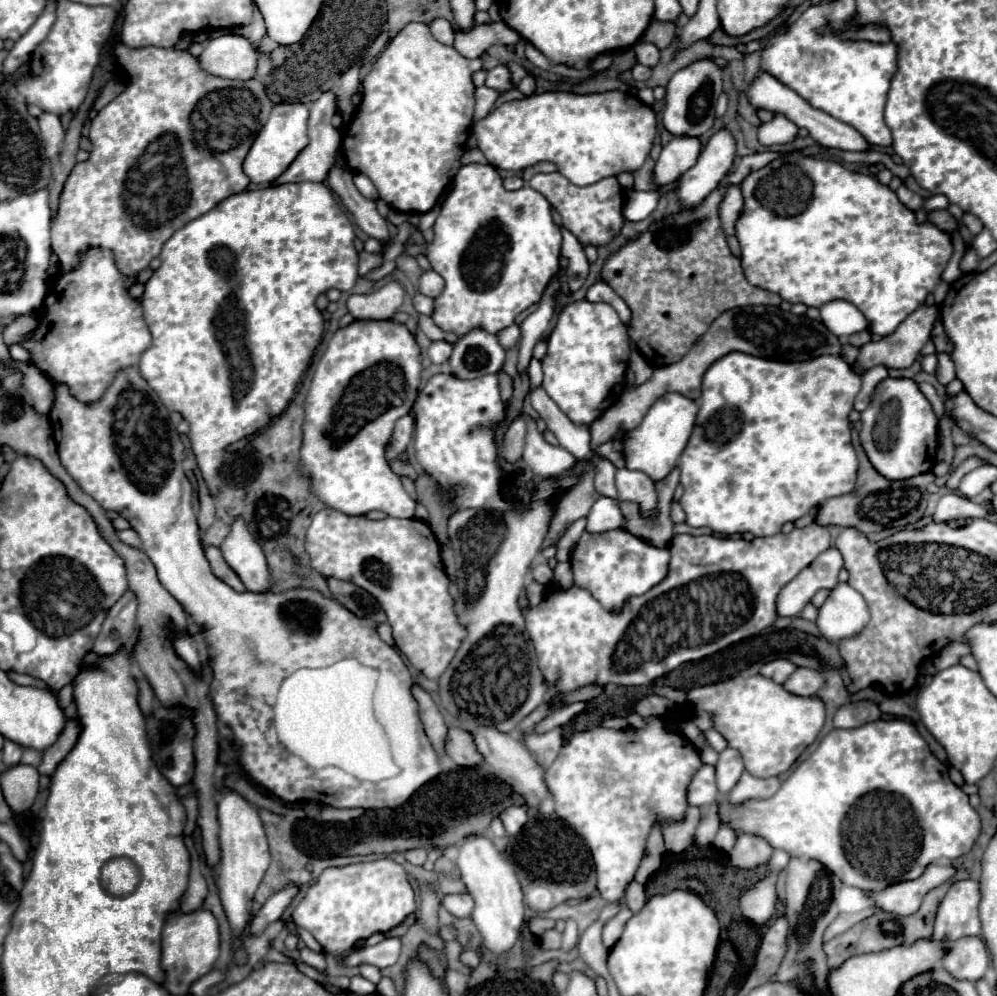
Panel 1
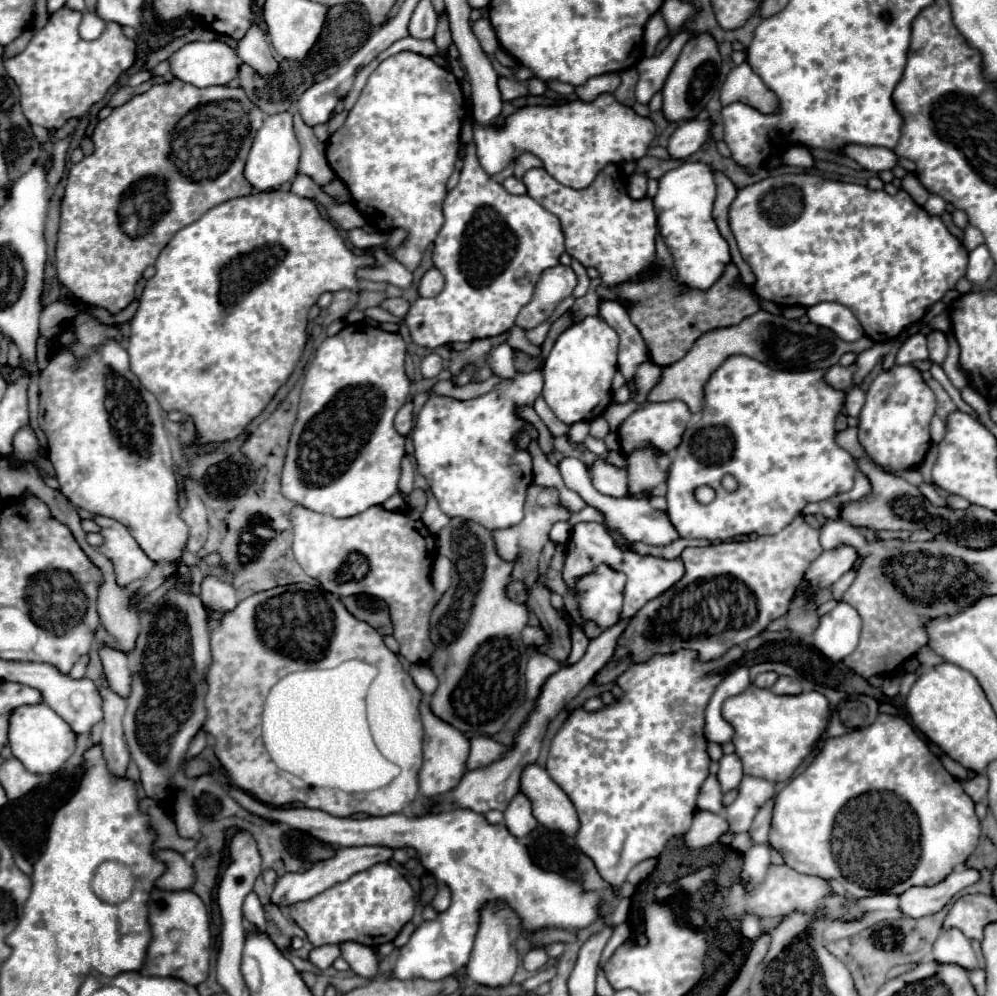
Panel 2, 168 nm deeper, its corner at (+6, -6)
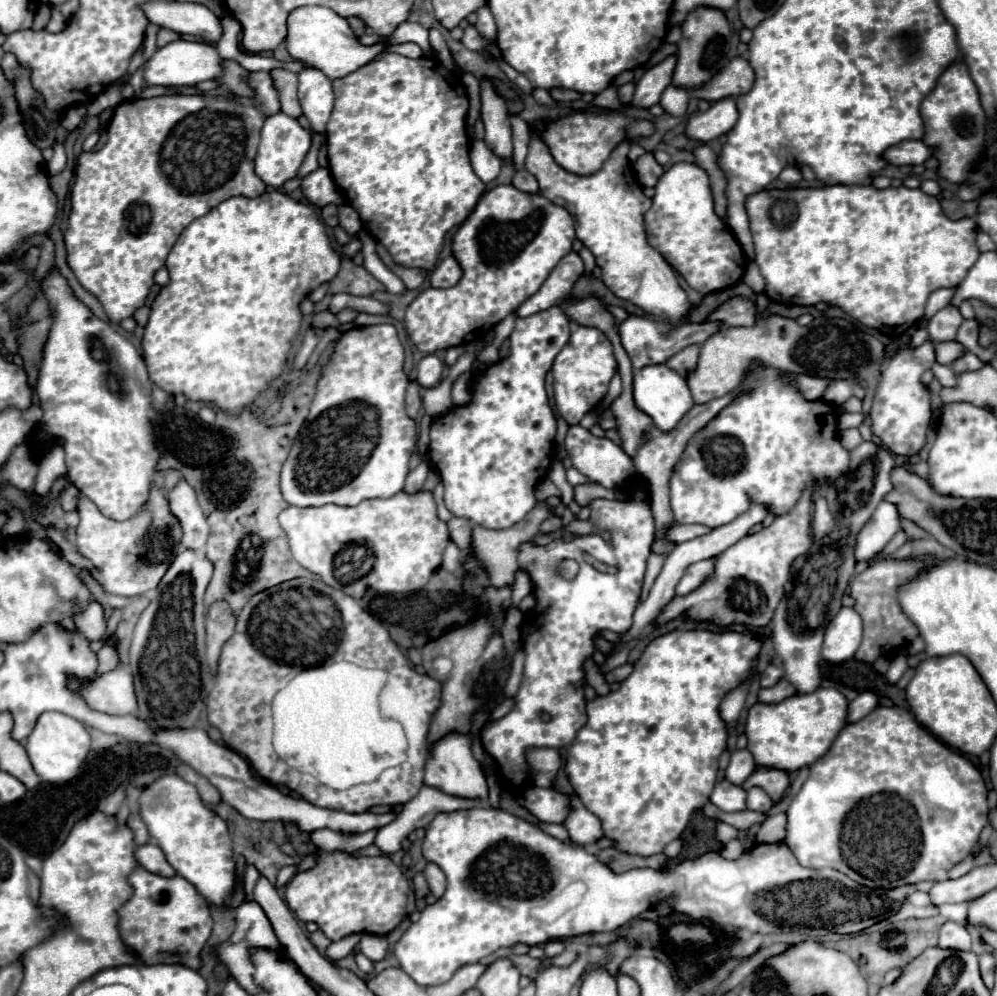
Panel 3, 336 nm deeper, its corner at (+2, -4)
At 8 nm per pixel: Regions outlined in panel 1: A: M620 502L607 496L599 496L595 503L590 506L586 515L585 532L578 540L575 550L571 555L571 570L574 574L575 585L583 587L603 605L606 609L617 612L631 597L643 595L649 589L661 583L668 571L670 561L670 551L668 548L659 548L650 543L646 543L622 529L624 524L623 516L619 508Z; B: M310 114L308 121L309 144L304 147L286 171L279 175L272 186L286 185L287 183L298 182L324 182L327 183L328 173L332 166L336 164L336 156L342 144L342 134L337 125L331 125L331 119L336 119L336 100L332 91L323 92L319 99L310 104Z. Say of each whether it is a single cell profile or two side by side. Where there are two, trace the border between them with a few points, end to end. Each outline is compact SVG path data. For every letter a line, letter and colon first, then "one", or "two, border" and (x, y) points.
A: two, border (621, 528), (600, 532), (585, 530)
B: one

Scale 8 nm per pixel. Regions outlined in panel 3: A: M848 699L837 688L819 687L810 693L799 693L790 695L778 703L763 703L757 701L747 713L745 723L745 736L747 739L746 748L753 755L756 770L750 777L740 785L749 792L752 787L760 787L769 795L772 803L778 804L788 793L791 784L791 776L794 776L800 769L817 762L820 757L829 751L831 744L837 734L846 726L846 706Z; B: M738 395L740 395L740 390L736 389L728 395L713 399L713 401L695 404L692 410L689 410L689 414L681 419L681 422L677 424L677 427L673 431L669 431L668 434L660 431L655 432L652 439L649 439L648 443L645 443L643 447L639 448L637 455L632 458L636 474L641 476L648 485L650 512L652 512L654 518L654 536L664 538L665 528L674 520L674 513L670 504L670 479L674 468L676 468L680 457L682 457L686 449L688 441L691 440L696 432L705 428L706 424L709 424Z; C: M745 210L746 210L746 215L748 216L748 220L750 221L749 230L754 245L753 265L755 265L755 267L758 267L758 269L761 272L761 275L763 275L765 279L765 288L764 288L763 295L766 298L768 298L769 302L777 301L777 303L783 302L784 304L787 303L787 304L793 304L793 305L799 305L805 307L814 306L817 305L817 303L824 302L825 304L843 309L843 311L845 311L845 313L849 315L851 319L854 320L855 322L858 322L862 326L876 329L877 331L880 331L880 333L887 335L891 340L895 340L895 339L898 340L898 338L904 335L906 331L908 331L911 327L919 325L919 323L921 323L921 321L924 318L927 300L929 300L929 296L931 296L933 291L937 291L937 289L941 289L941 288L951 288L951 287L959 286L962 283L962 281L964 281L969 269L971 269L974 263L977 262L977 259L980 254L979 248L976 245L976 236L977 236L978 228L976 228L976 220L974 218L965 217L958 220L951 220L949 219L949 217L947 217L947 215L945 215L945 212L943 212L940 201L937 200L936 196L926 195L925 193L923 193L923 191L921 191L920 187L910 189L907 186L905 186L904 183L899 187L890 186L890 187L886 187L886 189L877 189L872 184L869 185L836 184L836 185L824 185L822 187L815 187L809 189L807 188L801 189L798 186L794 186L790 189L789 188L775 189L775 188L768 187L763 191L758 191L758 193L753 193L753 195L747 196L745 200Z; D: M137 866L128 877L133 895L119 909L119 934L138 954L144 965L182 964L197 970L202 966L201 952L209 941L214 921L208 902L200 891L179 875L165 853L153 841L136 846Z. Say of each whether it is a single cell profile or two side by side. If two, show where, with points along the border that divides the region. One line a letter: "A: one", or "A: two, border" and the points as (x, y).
A: two, border (756, 770), (763, 767), (777, 768), (785, 770), (791, 775)
B: one
C: one
D: two, border (137, 865), (166, 877), (178, 874)

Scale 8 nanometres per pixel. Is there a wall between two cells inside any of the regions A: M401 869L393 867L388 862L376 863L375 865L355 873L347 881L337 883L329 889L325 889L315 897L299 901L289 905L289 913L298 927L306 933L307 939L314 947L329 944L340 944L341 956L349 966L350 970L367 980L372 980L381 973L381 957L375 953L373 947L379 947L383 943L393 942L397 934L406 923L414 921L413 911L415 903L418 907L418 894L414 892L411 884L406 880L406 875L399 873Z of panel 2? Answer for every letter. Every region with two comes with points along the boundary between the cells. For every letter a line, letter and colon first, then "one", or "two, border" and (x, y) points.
A: two, border (340, 944), (345, 940), (355, 940), (372, 947)

